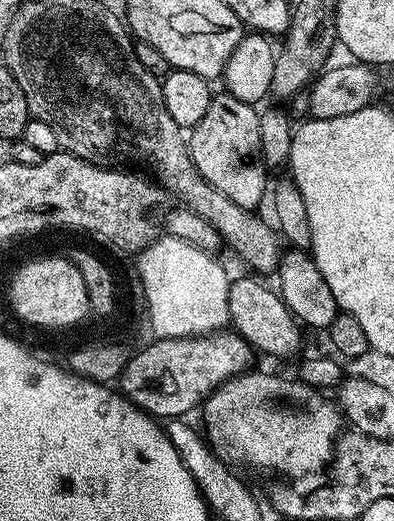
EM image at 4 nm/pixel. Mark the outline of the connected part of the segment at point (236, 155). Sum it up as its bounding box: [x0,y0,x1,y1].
[187,94,267,210]

